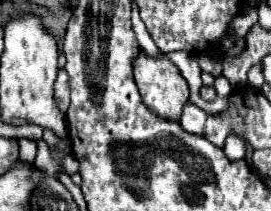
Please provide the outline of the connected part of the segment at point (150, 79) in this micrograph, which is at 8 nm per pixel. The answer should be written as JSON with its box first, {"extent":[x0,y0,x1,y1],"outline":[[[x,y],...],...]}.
{"extent":[134,52,190,122],"outline":[[[140,52],[140,56],[134,60],[134,80],[138,84],[142,102],[154,114],[158,114],[158,118],[178,122],[178,118],[182,116],[182,106],[186,106],[186,102],[188,102],[190,88],[188,88],[188,82],[184,80],[184,76],[180,74],[180,70],[166,56],[148,56],[148,54]]]}

